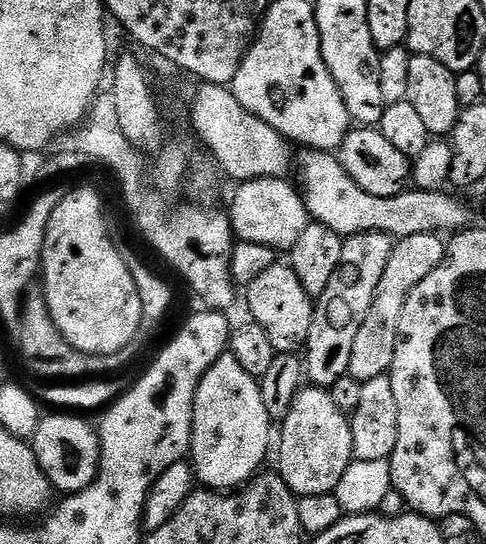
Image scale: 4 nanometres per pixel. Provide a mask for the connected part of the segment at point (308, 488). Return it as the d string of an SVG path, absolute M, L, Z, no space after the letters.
M308 385L300 389L286 418L282 419L283 435L278 435L279 466L277 472L296 496L334 494L341 476L353 461L351 419L344 414L326 389Z

